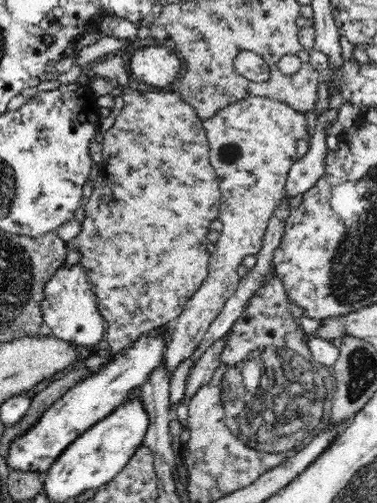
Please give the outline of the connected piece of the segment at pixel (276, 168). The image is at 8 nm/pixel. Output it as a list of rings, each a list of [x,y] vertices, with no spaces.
[[[272,98],[244,99],[202,121],[210,146],[210,163],[219,181],[218,219],[223,226],[221,236],[214,243],[215,253],[210,254],[207,276],[175,319],[167,338],[163,361],[169,378],[177,365],[201,344],[209,325],[219,316],[227,299],[235,294],[240,285],[237,266],[245,256],[257,254],[262,248],[268,220],[284,197],[288,172],[298,160],[295,142],[307,136],[307,119],[303,113]]]

